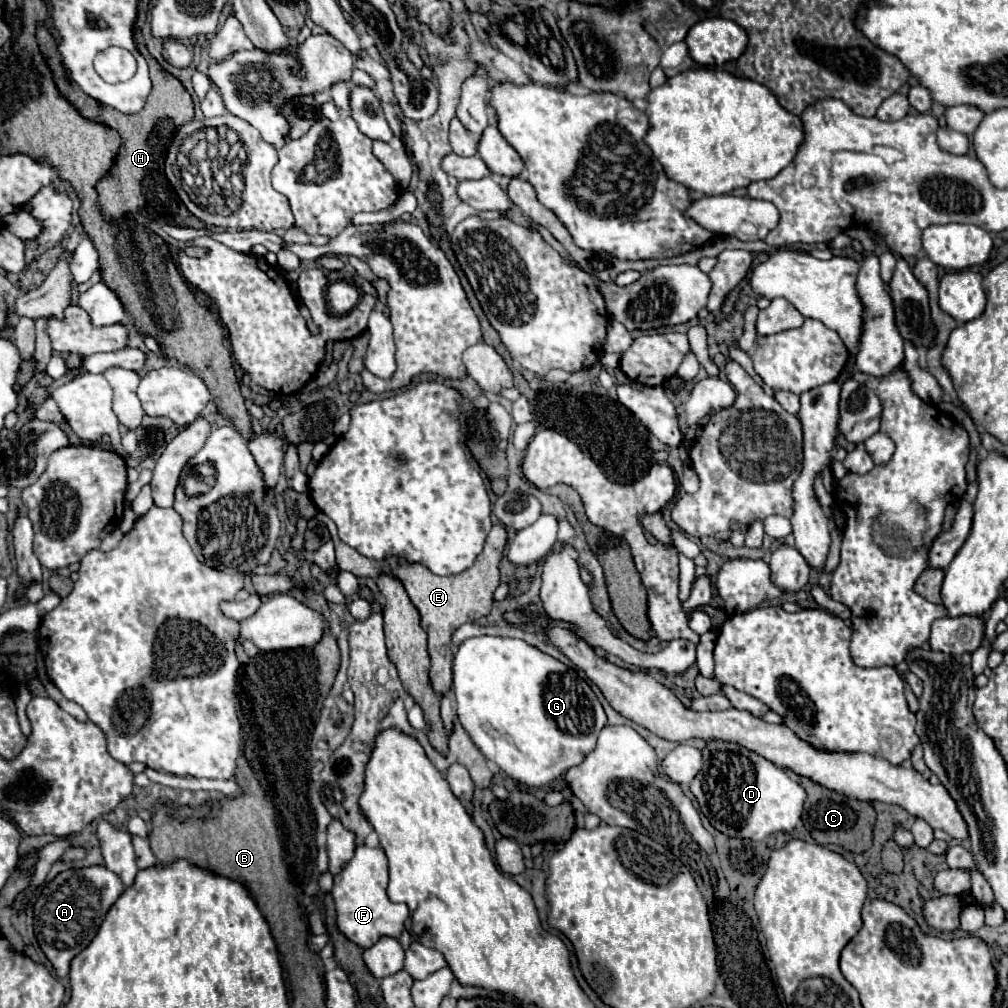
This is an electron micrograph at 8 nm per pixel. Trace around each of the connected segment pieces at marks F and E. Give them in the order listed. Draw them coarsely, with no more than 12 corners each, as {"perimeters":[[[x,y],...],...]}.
{"perimeters":[[[358,845],[334,875],[338,929],[368,949],[398,939],[408,907],[386,895],[388,859]],[[506,529],[474,565],[438,577],[404,561],[396,577],[428,633],[430,681],[452,685],[452,633],[492,607]]]}

